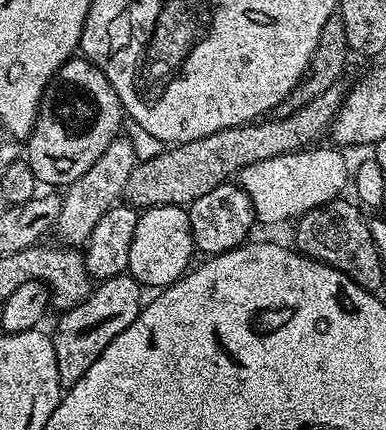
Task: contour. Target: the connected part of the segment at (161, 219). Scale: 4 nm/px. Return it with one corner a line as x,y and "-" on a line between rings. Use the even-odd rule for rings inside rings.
146,207
137,216
135,237
131,240
131,261
128,274
142,288
164,289
190,270
194,262
195,248
192,239
189,212
183,207
-
193,259
193,260
192,260
-
190,262
190,263
189,263

